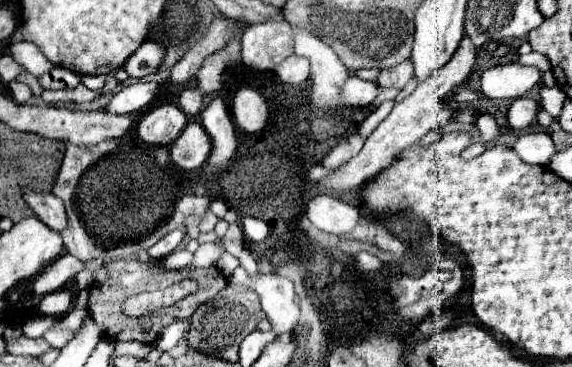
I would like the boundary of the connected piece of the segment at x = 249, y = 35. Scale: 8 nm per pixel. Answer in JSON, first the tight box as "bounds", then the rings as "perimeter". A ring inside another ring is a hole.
{"bounds":[242,16,294,70],"perimeter":[[[282,16],[272,18],[272,22],[250,24],[242,34],[242,62],[256,70],[272,70],[276,64],[280,64],[292,52],[294,52],[292,50],[292,28]]]}

